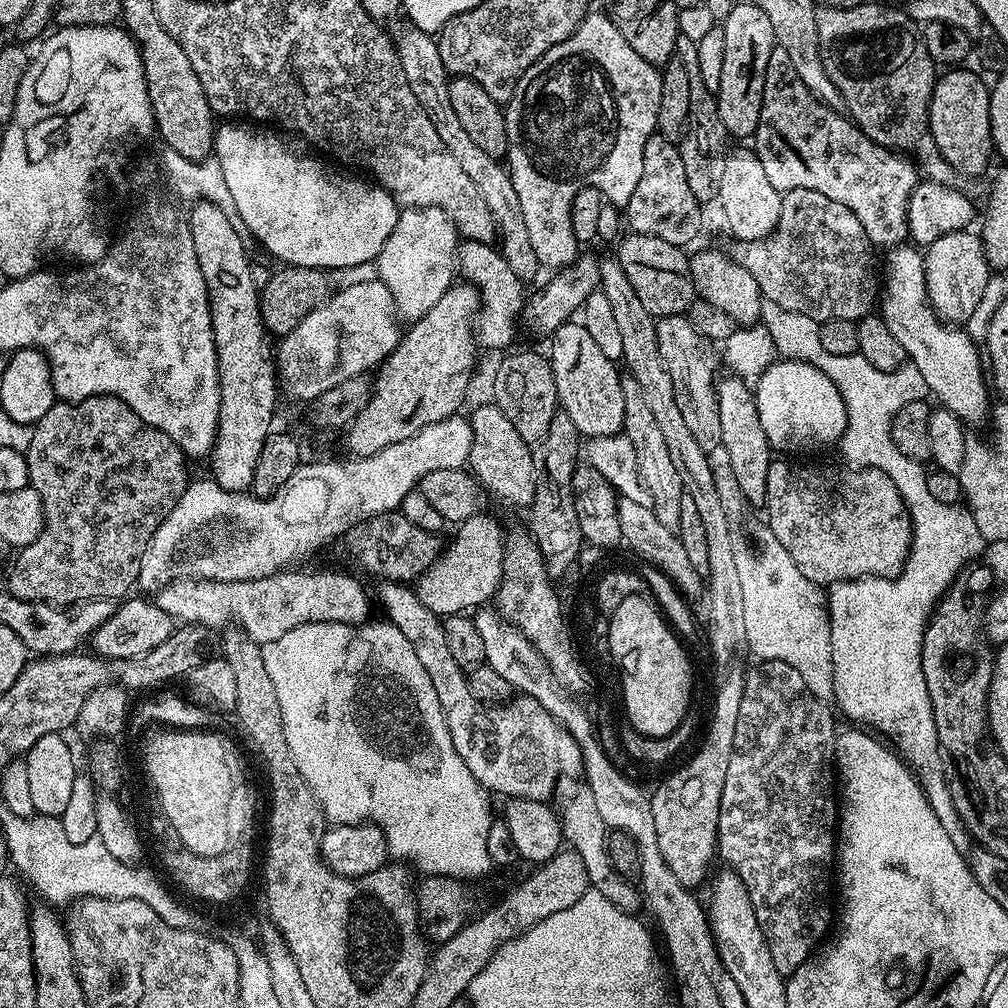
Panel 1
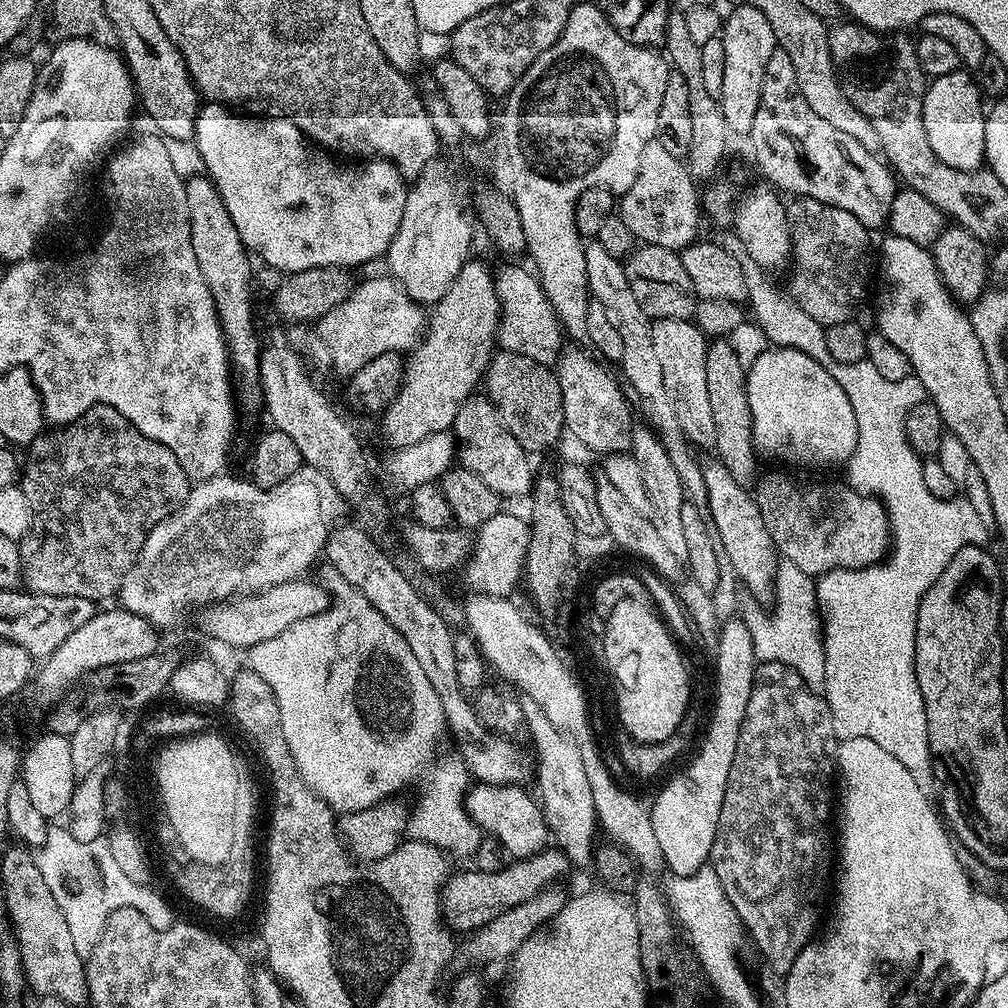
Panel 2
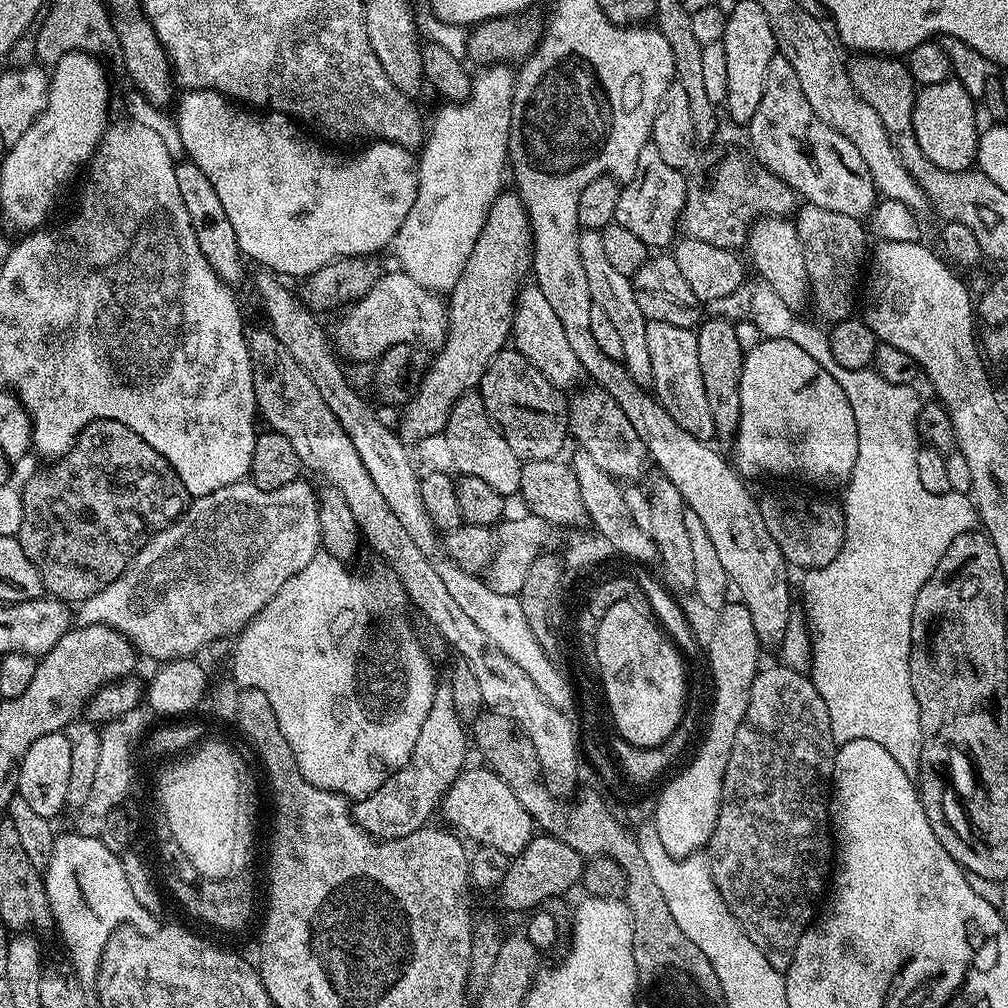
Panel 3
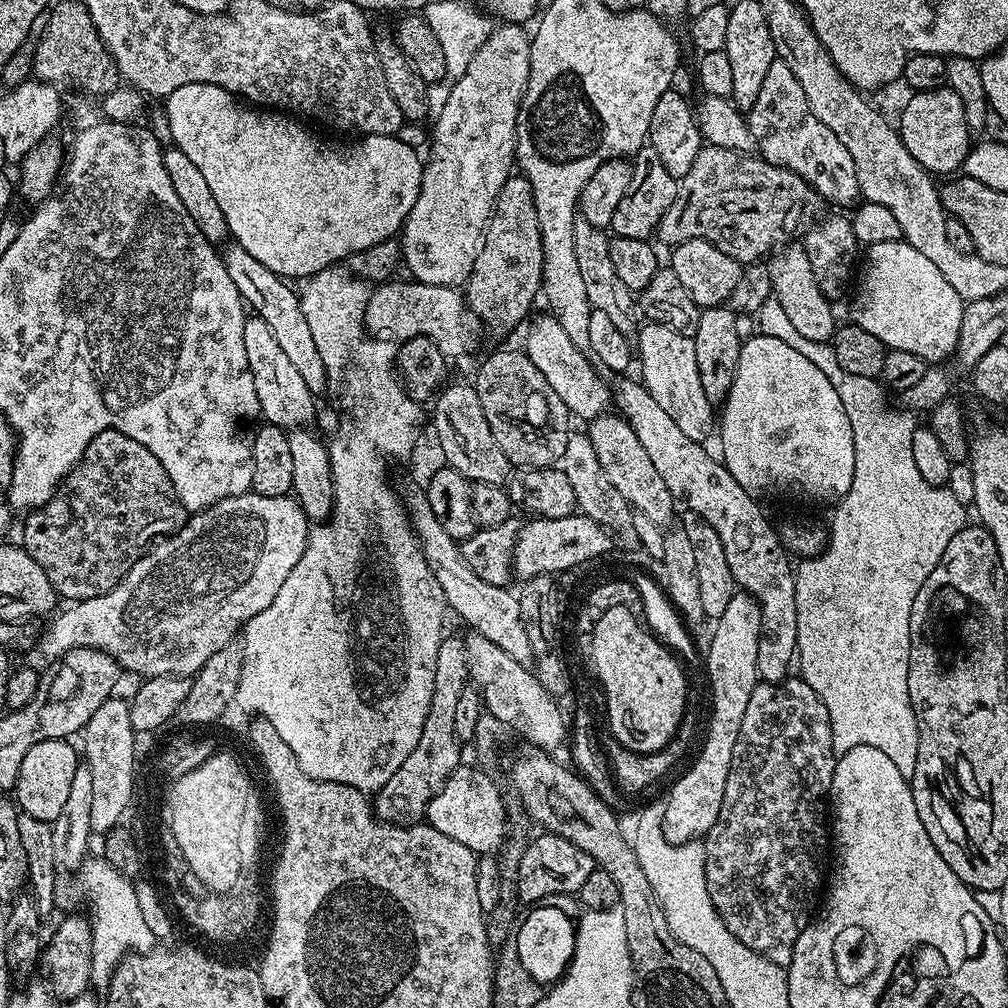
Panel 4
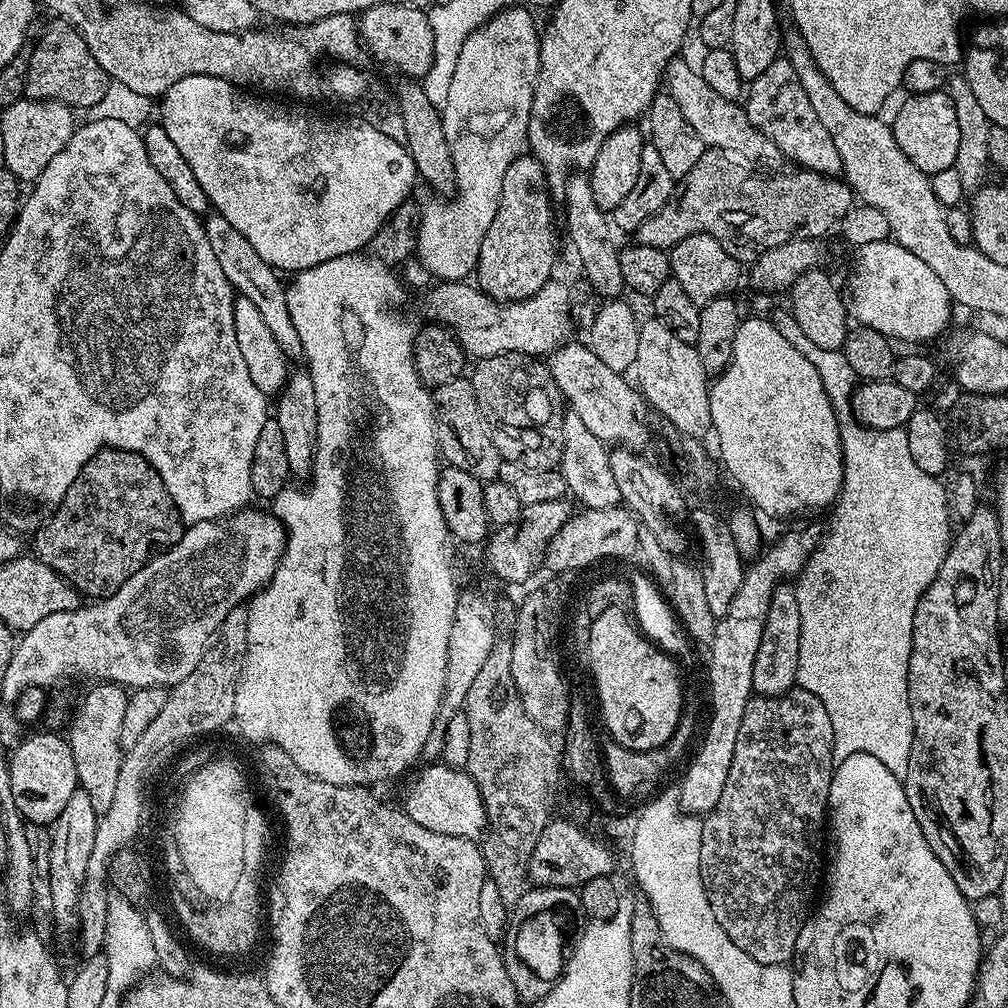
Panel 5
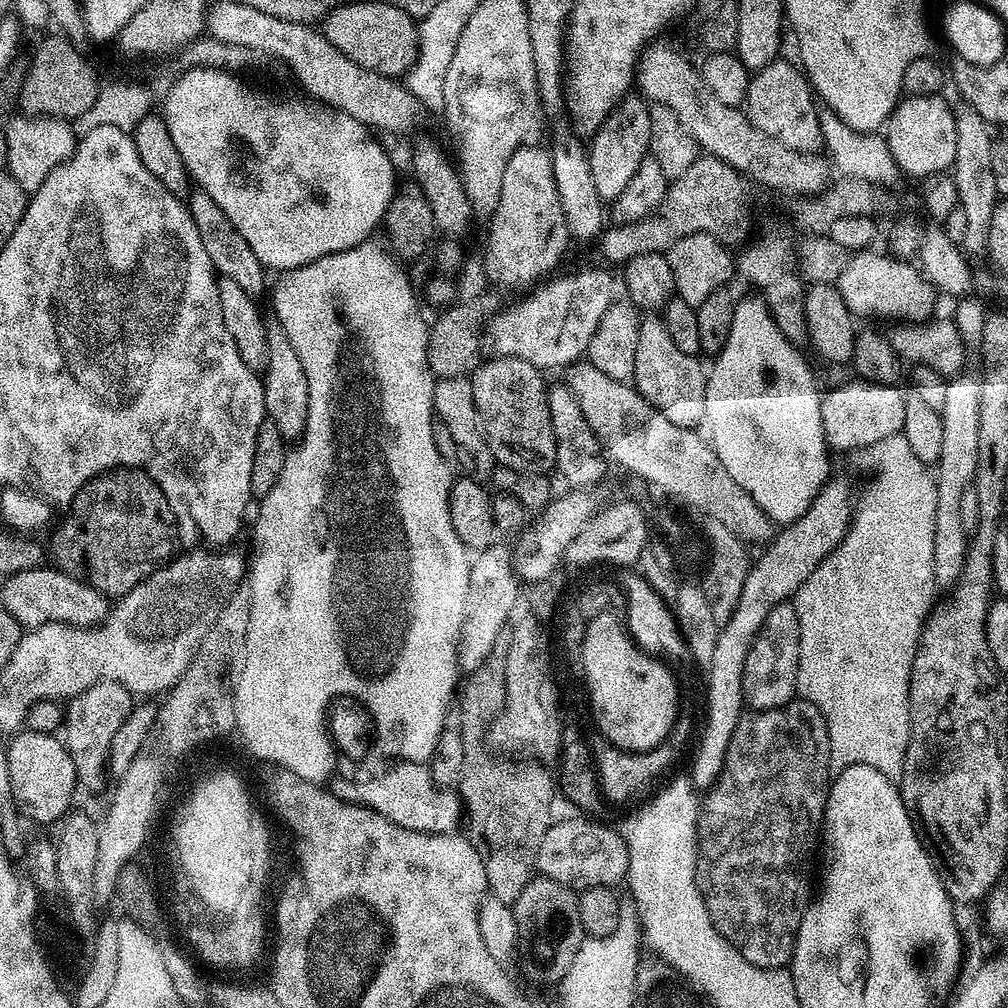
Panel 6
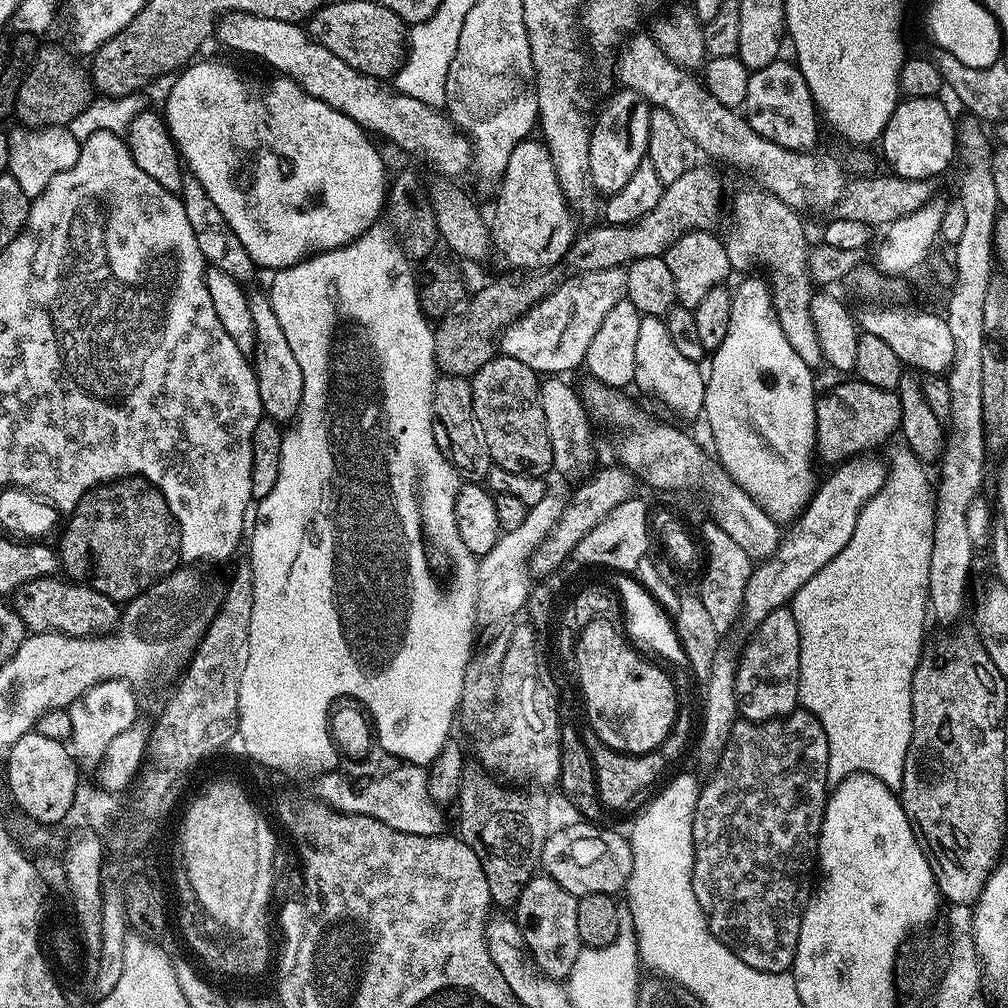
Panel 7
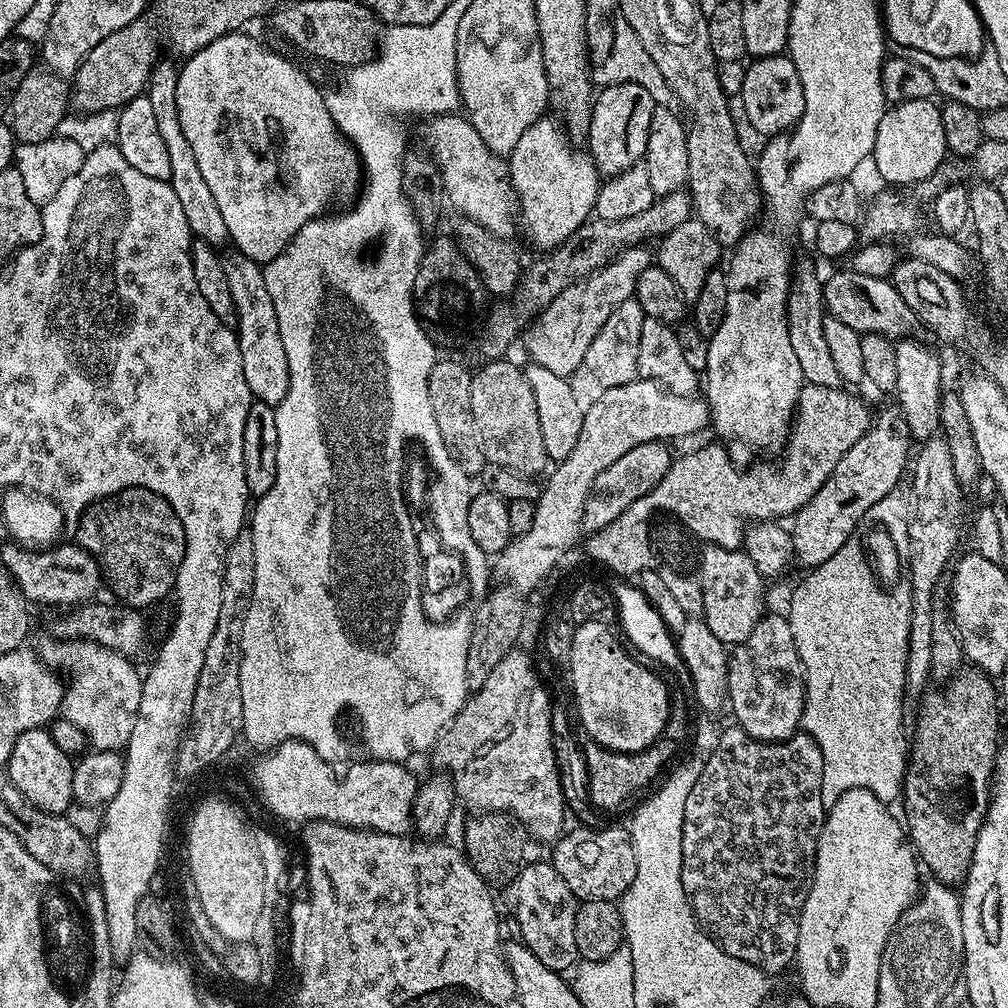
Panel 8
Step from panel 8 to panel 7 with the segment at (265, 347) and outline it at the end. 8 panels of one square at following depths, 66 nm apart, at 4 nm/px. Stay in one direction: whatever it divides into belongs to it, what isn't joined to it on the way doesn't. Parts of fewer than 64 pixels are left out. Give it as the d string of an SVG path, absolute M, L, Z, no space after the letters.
M249 291L247 298L250 318L254 320L254 344L250 363L256 372L258 398L262 398L264 416L277 422L291 421L299 412L302 400L302 370L298 367L298 358L294 358L294 353L290 350L286 334L282 334L278 314L274 314L274 306L268 301L267 291Z

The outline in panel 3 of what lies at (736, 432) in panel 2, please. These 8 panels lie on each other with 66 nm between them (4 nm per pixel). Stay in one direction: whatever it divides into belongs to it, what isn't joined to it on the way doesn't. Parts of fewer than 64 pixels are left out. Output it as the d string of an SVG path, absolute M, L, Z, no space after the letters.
M709 317L695 329L698 342L698 366L702 370L702 386L706 389L706 402L710 405L710 418L714 418L715 439L721 445L731 445L736 439L742 414L740 383L746 350L738 342L736 325L722 318Z

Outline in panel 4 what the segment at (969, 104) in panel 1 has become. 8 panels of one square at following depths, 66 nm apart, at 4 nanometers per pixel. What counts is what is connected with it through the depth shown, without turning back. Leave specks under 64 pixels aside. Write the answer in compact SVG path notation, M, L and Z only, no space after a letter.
M945 86L925 92L912 92L909 97L900 112L900 124L898 120L898 131L906 150L914 154L914 158L927 172L959 173L970 151L970 133L966 126L966 110L962 108L958 94Z

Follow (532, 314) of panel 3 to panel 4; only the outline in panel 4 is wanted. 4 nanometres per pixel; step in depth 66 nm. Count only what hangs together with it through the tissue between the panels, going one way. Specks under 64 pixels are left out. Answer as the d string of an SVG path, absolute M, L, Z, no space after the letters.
M551 314L543 315L527 325L526 351L530 362L534 362L538 370L542 370L542 378L550 382L554 394L562 398L573 417L581 416L584 422L591 422L595 416L605 415L610 408L610 384L596 373L597 365L590 359L589 353L578 350L578 346L570 342L570 337L563 332L562 326L558 326L556 319Z

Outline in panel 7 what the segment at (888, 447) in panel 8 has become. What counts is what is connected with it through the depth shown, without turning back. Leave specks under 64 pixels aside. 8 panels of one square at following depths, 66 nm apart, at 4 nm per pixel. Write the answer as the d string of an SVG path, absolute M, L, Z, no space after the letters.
M872 454L853 456L829 472L832 473L825 478L824 485L813 491L804 511L791 521L790 527L783 533L776 553L753 567L742 613L743 619L749 620L749 625L758 625L766 614L785 607L799 588L806 586L806 582L810 582L810 578L814 578L826 562L833 560L847 546L866 502L882 490L888 479L885 461L875 460Z

